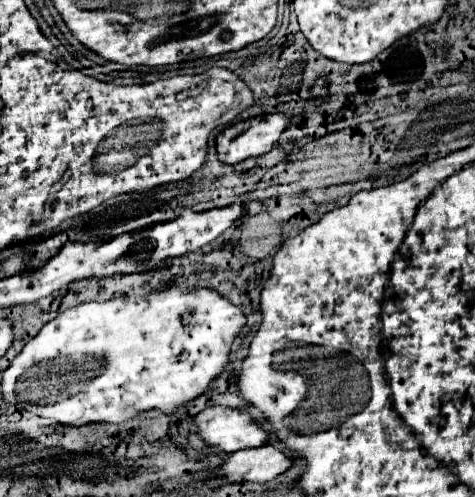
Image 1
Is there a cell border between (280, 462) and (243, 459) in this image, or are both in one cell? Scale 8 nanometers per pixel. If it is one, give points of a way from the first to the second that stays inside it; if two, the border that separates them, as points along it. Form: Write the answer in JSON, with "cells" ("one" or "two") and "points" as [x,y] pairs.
{"cells":"one","points":[[261,459]]}

